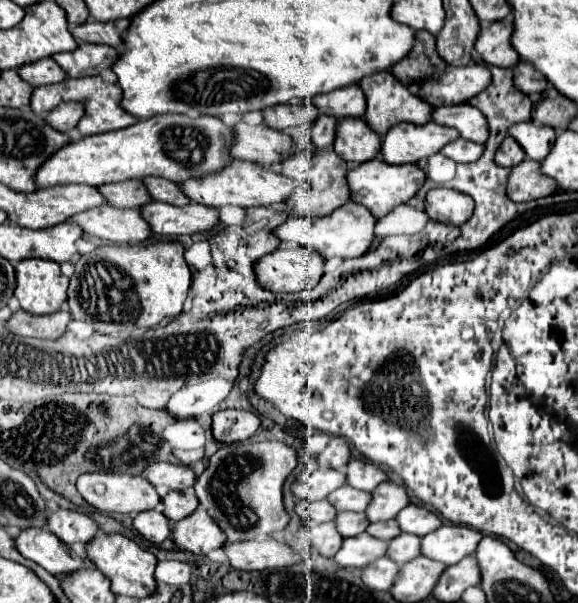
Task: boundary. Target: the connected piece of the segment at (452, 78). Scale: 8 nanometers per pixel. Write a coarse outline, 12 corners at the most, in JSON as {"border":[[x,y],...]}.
{"border":[[485,64],[447,66],[419,96],[429,104],[465,104],[491,84]]}

